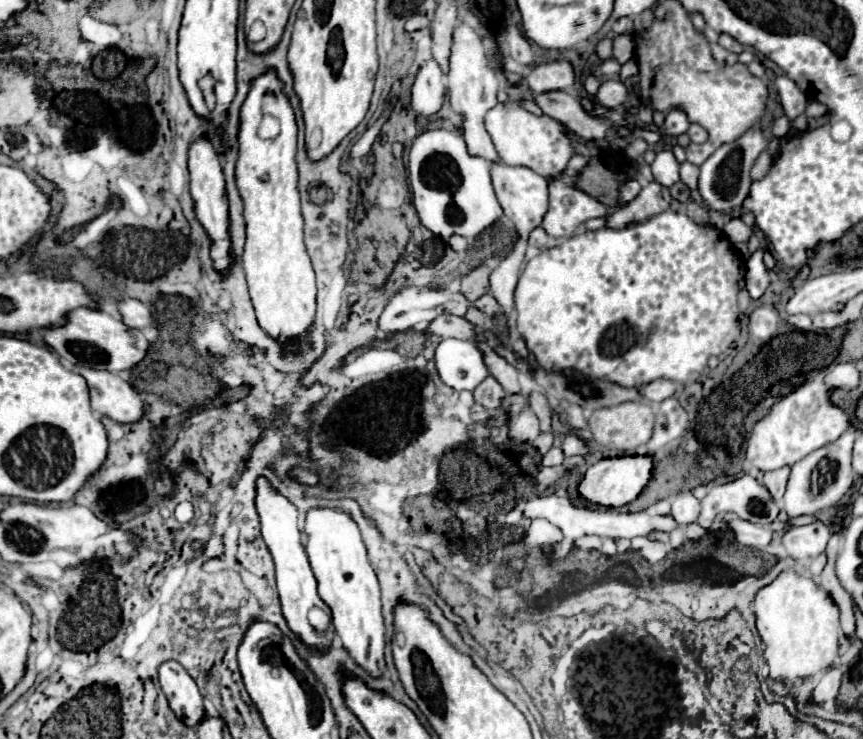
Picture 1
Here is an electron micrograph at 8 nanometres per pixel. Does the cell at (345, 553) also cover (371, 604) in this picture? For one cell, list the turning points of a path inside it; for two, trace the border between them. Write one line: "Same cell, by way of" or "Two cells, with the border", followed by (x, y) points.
Same cell, by way of (358, 574), (370, 604)

